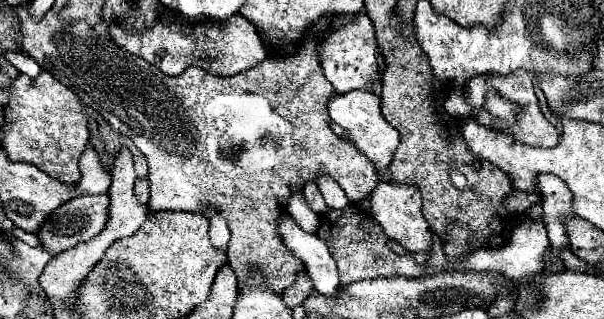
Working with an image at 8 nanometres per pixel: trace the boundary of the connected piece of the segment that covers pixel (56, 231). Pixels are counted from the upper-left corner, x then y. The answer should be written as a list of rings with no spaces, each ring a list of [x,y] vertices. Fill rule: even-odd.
[[[99,194],[99,196],[79,196],[73,198],[69,202],[65,202],[63,206],[59,206],[57,210],[53,210],[45,222],[39,226],[39,230],[35,232],[35,236],[41,240],[41,246],[51,252],[51,254],[59,254],[63,250],[73,248],[79,242],[87,242],[93,236],[97,236],[105,222],[107,222],[107,210],[109,210],[109,196],[107,194]]]

